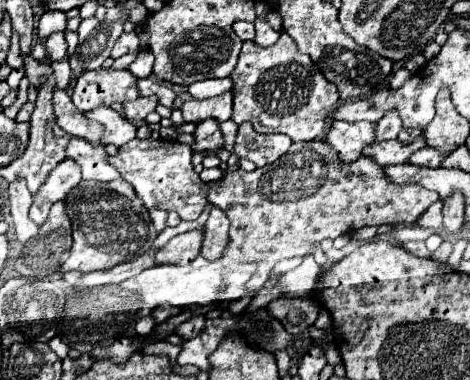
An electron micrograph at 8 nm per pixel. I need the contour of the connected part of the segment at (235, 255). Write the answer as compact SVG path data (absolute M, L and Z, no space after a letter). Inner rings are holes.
M324 140L292 144L274 164L254 172L230 170L216 184L208 184L208 200L226 210L232 222L230 244L222 254L222 264L254 262L256 272L246 282L246 292L256 294L264 288L270 270L282 258L306 256L324 238L338 238L364 226L392 222L418 222L438 194L422 186L394 186L386 182L382 168L366 156L350 166L342 166L338 156Z

